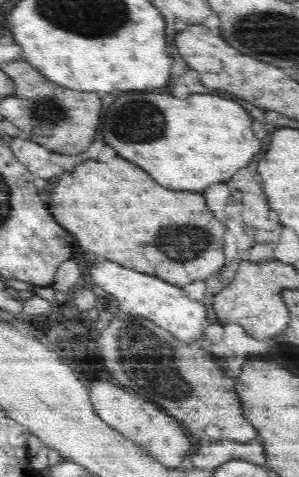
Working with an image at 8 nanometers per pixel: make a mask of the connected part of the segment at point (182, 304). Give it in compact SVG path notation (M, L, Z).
M99 259L90 270L91 280L103 288L108 296L114 296L120 310L155 322L183 342L203 339L204 330L209 324L205 303L189 299L183 287L169 283L159 275L121 266L121 263L113 262L112 259Z

